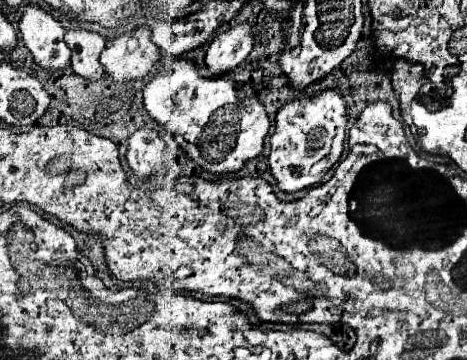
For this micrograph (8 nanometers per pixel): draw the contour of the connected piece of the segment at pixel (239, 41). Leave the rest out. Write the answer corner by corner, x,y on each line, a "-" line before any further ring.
235,25
213,39
205,55
205,65
213,77
227,75
247,59
251,49
253,49
251,27

